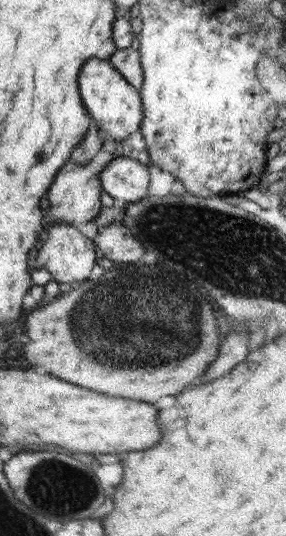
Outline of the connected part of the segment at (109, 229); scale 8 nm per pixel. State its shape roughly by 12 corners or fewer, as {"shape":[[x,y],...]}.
{"shape":[[122,221],[100,226],[92,241],[115,264],[146,254]]}

